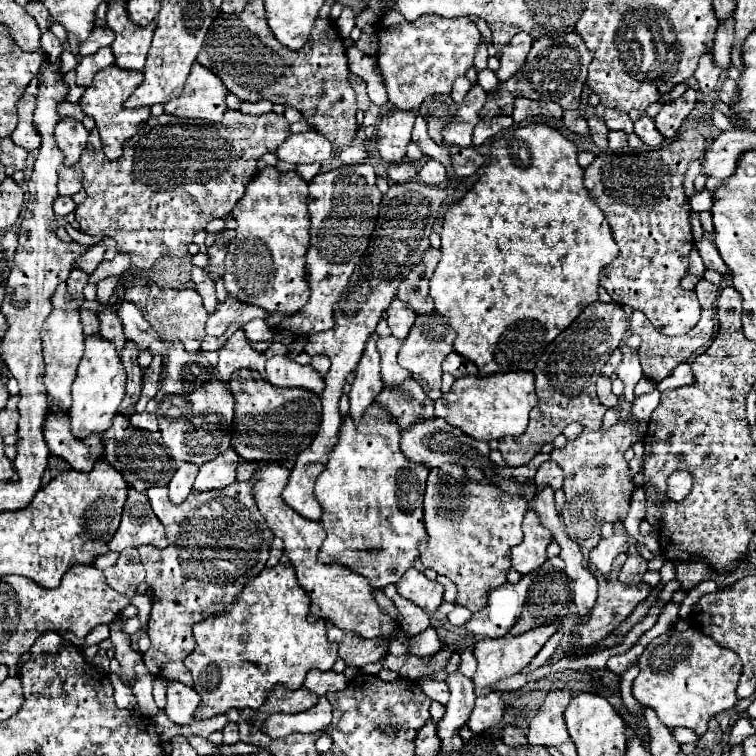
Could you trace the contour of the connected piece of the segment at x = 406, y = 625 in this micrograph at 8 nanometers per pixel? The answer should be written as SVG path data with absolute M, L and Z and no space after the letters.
M388 585L384 589L384 595L390 597L392 603L396 605L398 615L402 619L402 628L410 631L410 635L418 635L418 633L422 633L424 629L430 627L430 619L426 612L420 607L412 605L412 602L408 601L408 599L398 595L394 585Z

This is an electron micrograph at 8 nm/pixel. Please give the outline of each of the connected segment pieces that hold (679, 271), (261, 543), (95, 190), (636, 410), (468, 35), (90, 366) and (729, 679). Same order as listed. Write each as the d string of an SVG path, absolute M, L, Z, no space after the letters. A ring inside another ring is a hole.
M696 129L680 131L674 141L654 151L608 151L602 153L590 163L584 171L584 185L590 191L590 197L598 203L606 215L614 241L620 247L618 257L600 273L600 287L604 287L610 297L622 305L628 305L636 311L642 311L650 323L664 335L682 335L690 331L700 319L700 305L694 291L680 287L682 277L688 269L688 255L694 247L694 237L690 231L690 205L684 193L682 181L684 171L690 161L702 159L706 149L704 137Z
M236 481L222 491L192 491L180 505L168 501L166 487L148 489L146 495L166 527L170 543L164 553L154 547L138 549L146 569L146 583L152 589L152 613L146 629L152 645L144 653L144 663L154 677L178 679L192 687L190 673L184 667L186 655L196 647L192 625L222 613L222 605L228 609L242 587L266 567L274 535L258 511L248 481Z
M226 111L220 123L160 115L150 117L146 125L124 143L124 153L120 159L106 161L98 131L92 129L88 135L88 145L80 157L86 199L74 211L76 221L88 235L104 233L114 237L120 253L128 253L132 257L132 267L138 269L150 269L158 257L186 257L194 235L204 229L208 221L222 219L234 209L238 199L244 195L246 183L256 171L258 159L264 153L272 153L274 147L286 141L288 135L290 123L284 119L284 115L276 113L250 117L240 111ZM242 119L256 119L256 127L244 125Z
M660 391L640 395L634 399L630 415L626 421L618 421L610 429L590 431L584 429L578 439L568 441L564 449L554 449L550 453L552 461L564 471L564 495L566 503L562 509L562 521L568 537L578 543L582 549L592 549L600 541L600 529L604 523L622 521L628 513L630 495L634 491L634 483L628 479L628 463L624 461L624 451L632 445L634 427L638 423L650 421L652 411L658 407Z
M394 11L378 21L376 35L380 39L378 67L386 83L388 101L404 111L416 111L426 95L450 95L454 79L472 67L480 43L480 31L468 17L444 19L422 15L414 23L406 23L406 19L394 15Z
M102 337L86 339L86 353L78 365L78 375L72 385L70 429L76 439L86 439L92 433L104 433L112 425L118 405L126 393L126 371L110 341Z
M690 627L686 631L672 629L660 637L656 637L644 649L642 659L640 659L640 673L632 685L632 695L640 705L650 707L668 729L686 727L686 729L692 729L700 737L708 729L710 717L732 709L740 701L736 695L740 673L742 673L742 661L732 649L720 647L718 643L714 643L714 639L702 635L694 627Z

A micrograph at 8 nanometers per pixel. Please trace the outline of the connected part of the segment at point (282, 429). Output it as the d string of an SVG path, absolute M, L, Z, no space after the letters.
M250 369L236 371L230 389L236 399L232 449L244 461L294 461L314 441L322 421L322 405L312 391L274 387Z

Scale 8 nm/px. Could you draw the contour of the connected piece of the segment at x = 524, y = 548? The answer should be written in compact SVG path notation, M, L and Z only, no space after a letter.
M528 509L524 523L524 541L512 549L512 569L518 573L532 573L546 561L546 547L552 543L550 531L540 523L538 513Z

